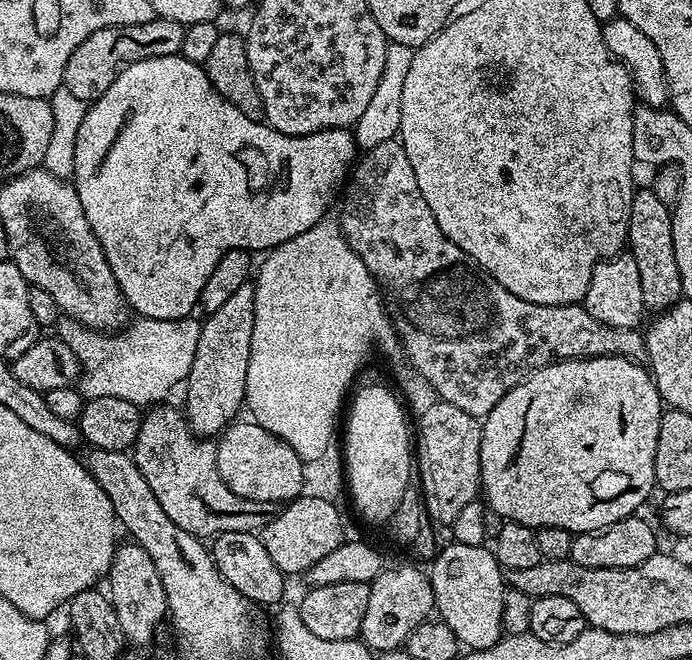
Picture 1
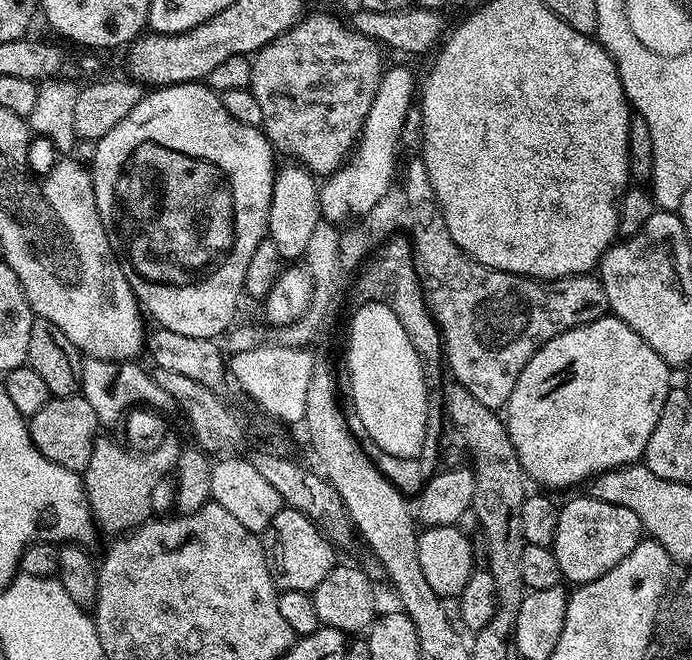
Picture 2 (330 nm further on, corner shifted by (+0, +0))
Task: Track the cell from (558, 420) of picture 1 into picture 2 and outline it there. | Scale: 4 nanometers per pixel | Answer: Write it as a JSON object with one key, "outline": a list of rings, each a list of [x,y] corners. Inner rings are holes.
{"outline":[[[611,314],[566,330],[543,344],[518,374],[514,394],[510,394],[506,405],[508,437],[516,447],[525,477],[544,490],[572,488],[611,468],[637,463],[643,457],[646,442],[650,442],[650,434],[654,434],[654,426],[658,426],[668,390],[673,387],[671,374],[670,365],[654,354],[626,322]]]}

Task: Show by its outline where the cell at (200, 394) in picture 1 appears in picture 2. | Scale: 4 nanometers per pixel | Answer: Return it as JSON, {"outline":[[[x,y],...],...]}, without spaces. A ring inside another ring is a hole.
{"outline":[[[288,162],[276,174],[274,190],[270,198],[268,211],[267,239],[278,246],[281,261],[296,262],[305,255],[310,246],[310,238],[314,238],[314,230],[322,223],[320,211],[320,190],[318,180],[303,164]]]}

